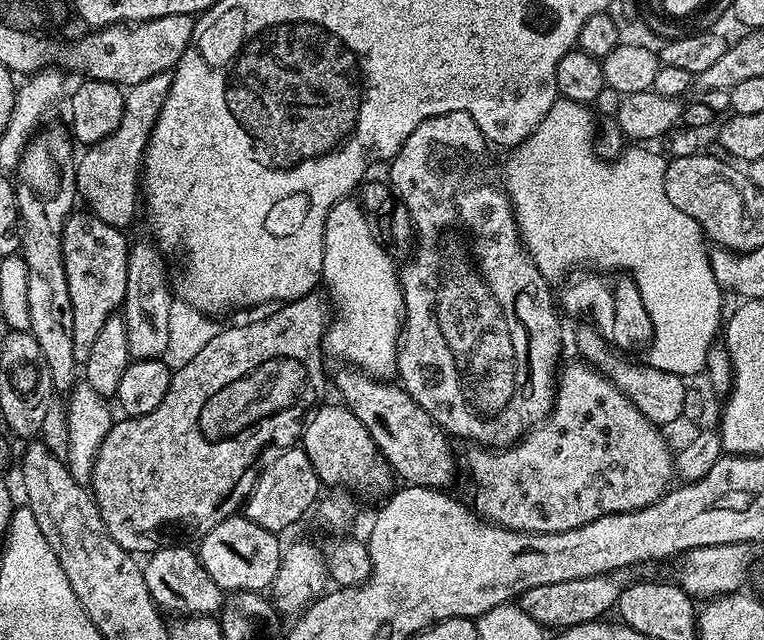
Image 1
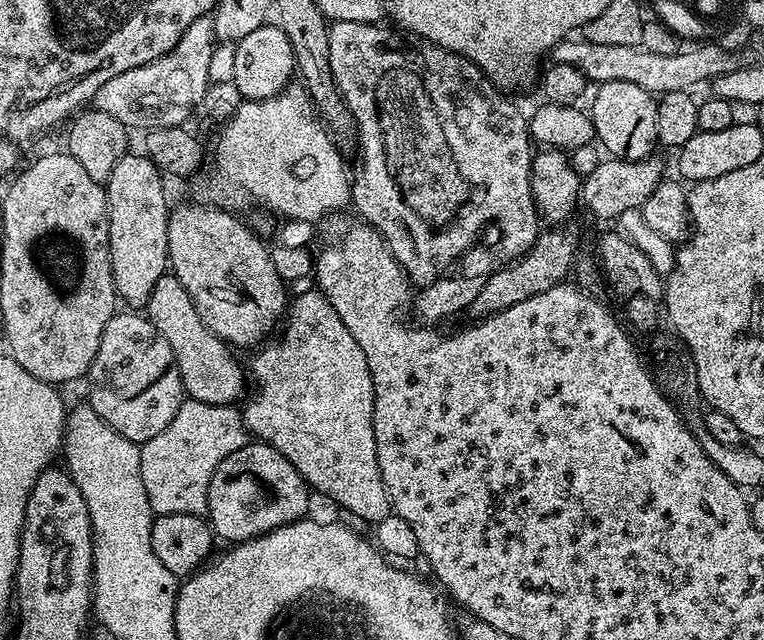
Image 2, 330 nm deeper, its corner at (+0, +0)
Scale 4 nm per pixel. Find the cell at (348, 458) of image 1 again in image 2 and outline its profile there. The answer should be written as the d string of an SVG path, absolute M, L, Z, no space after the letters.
M165 274L158 278L158 282L154 282L154 290L150 290L146 305L146 315L158 334L170 342L170 350L174 350L174 362L178 366L187 399L225 405L235 405L241 399L244 380L246 384L245 371L243 374L232 357L233 349L204 325L192 299L176 276Z

